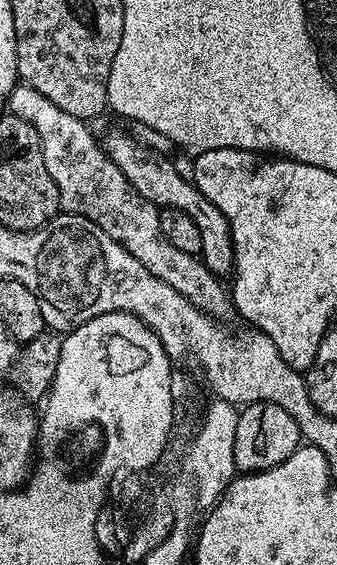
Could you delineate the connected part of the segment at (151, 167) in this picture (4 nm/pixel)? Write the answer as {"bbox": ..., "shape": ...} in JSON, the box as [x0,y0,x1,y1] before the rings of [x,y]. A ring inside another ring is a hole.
{"bbox":[104,138,234,276],"shape":[[[130,138],[105,139],[104,149],[106,155],[128,176],[128,180],[142,196],[147,198],[159,208],[180,210],[189,215],[190,221],[196,224],[200,232],[202,245],[200,257],[213,274],[226,276],[234,269],[234,245],[232,232],[224,212],[216,204],[212,204],[203,196],[189,177],[186,178],[166,159],[165,153],[150,149],[145,141],[133,142]]]}

